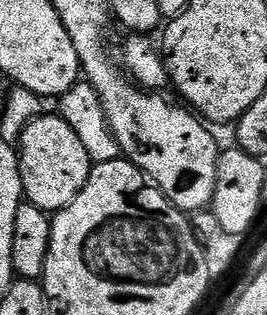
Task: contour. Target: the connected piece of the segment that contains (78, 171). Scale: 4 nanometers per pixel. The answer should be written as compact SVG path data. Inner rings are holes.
M43 114L35 118L22 132L20 151L18 152L18 169L22 175L22 191L29 203L35 204L37 208L43 208L48 214L59 212L64 206L80 194L84 182L88 182L92 161L88 158L88 150L76 138L76 130L72 130L69 119L58 116Z

